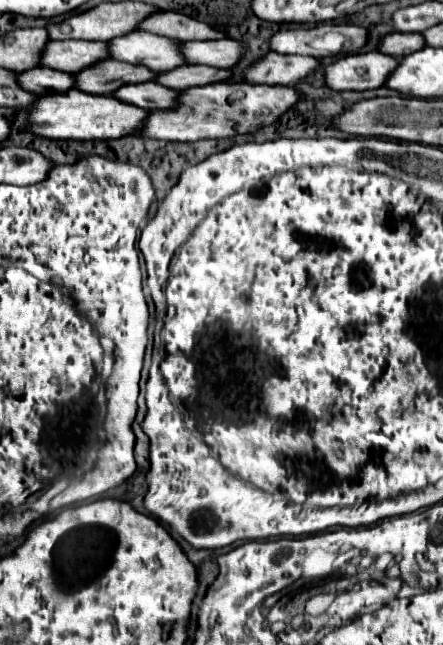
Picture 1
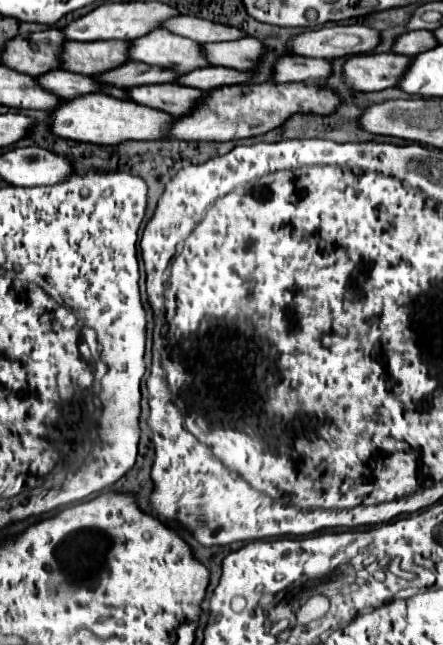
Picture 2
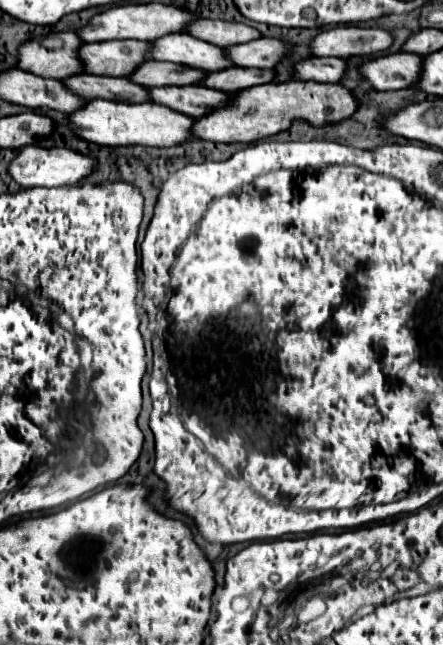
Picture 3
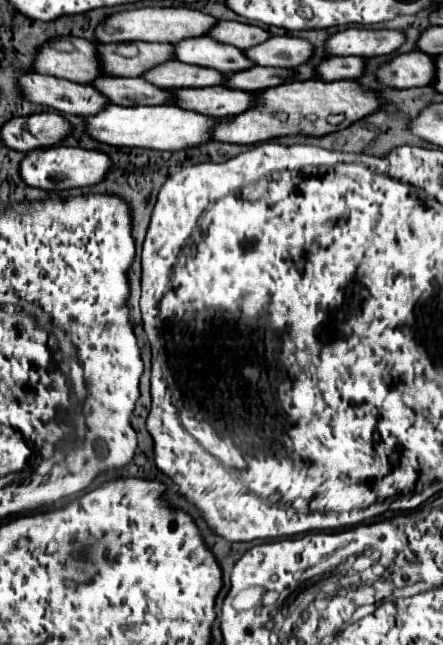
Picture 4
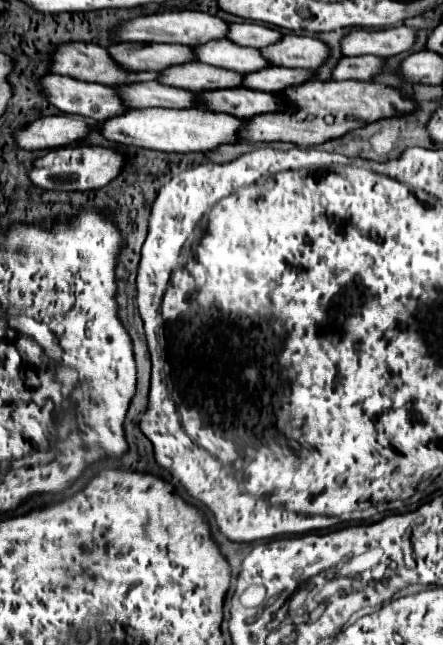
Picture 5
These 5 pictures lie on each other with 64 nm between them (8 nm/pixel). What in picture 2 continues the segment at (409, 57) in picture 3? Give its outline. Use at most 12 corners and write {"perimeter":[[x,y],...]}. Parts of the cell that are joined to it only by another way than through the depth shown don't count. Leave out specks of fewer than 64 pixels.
{"perimeter":[[358,54],[342,82],[358,92],[396,86],[410,58]]}

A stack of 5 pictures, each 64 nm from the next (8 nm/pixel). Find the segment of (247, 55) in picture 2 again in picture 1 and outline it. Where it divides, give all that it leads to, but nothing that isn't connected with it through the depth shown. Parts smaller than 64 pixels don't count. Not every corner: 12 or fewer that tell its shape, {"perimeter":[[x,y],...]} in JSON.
{"perimeter":[[236,40],[180,44],[188,64],[230,68],[244,46]]}

